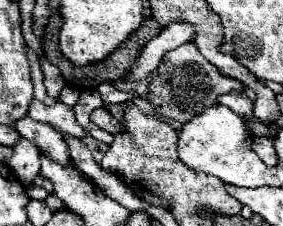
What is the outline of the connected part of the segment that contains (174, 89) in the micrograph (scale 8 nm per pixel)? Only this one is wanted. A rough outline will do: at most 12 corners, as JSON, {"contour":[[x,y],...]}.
{"contour":[[185,43],[165,53],[149,101],[189,121],[243,91]]}

